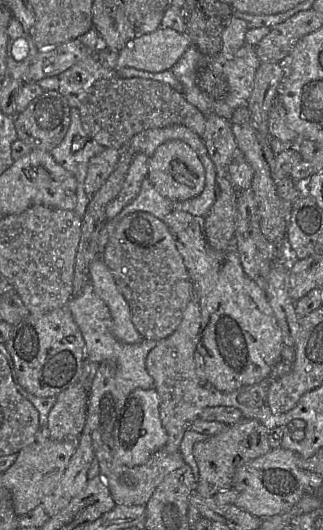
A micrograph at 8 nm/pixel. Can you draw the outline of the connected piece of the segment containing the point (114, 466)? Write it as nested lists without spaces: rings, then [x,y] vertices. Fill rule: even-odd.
[[[104,439],[93,442],[93,449],[99,462],[100,476],[104,478],[116,505],[146,505],[164,478],[185,463],[180,451],[171,453],[162,448],[152,454],[144,464],[127,467],[117,462],[113,447]]]

